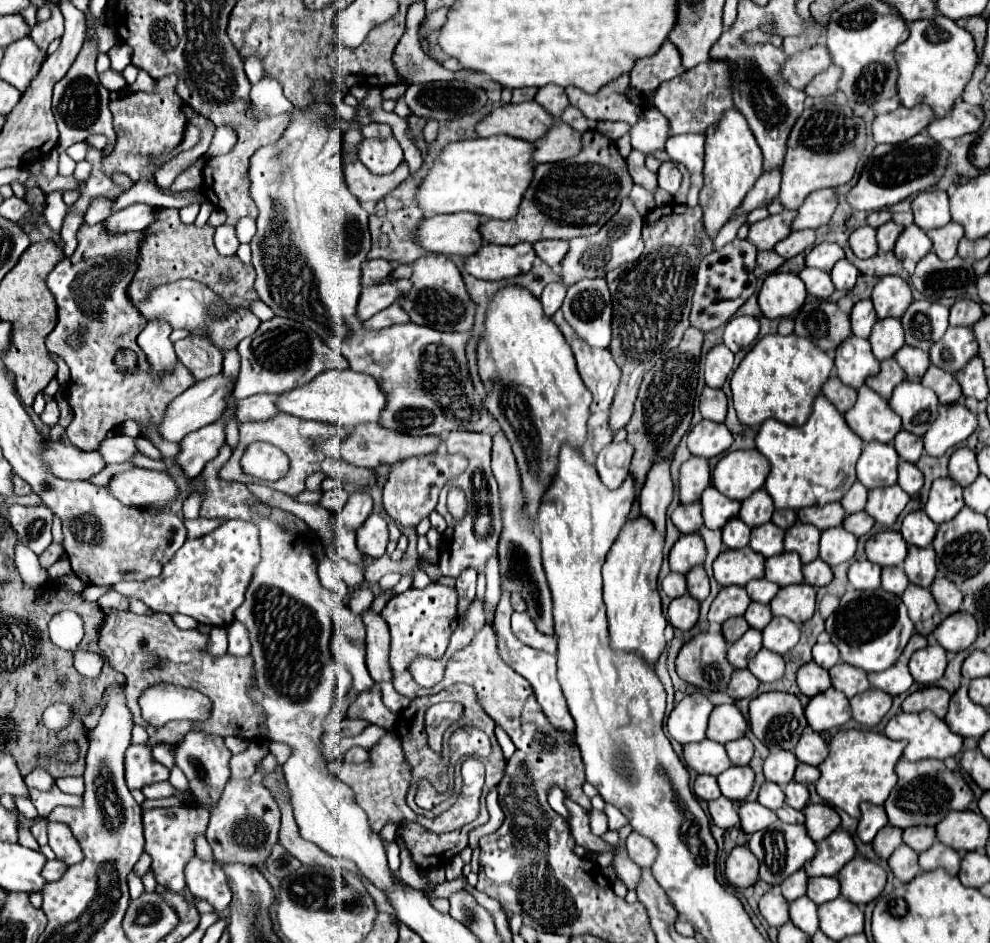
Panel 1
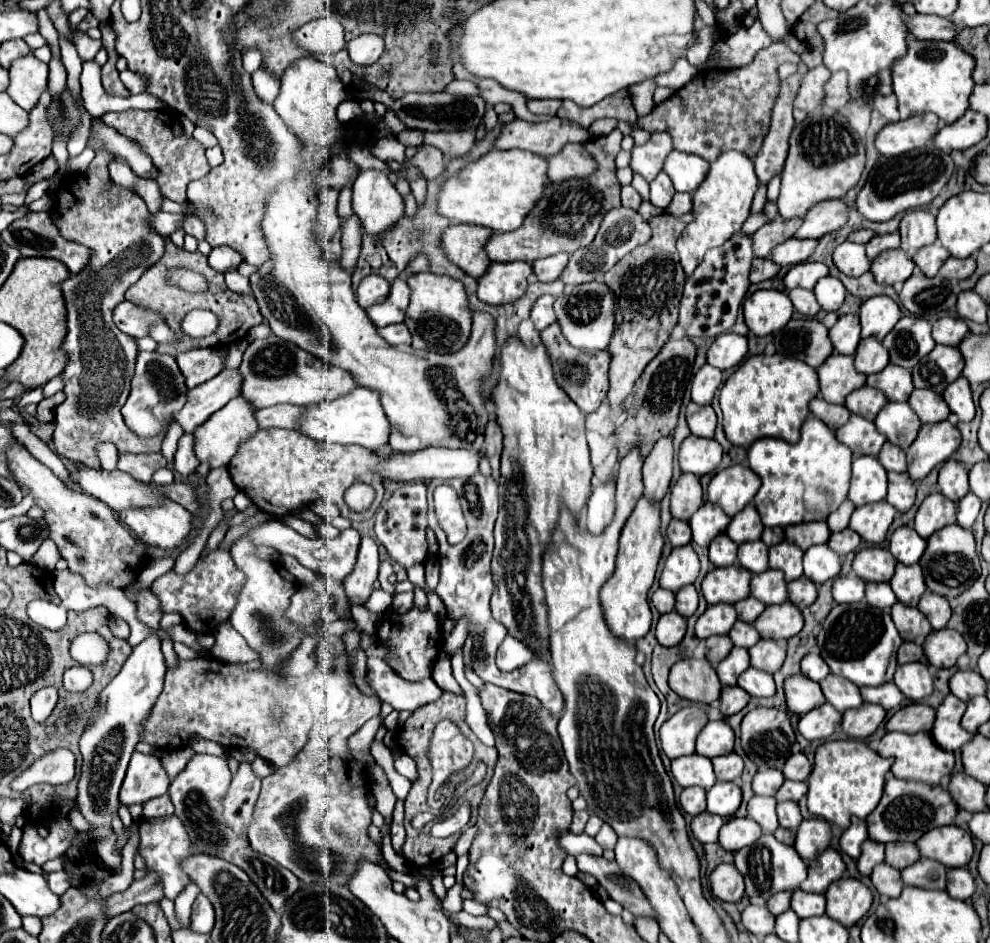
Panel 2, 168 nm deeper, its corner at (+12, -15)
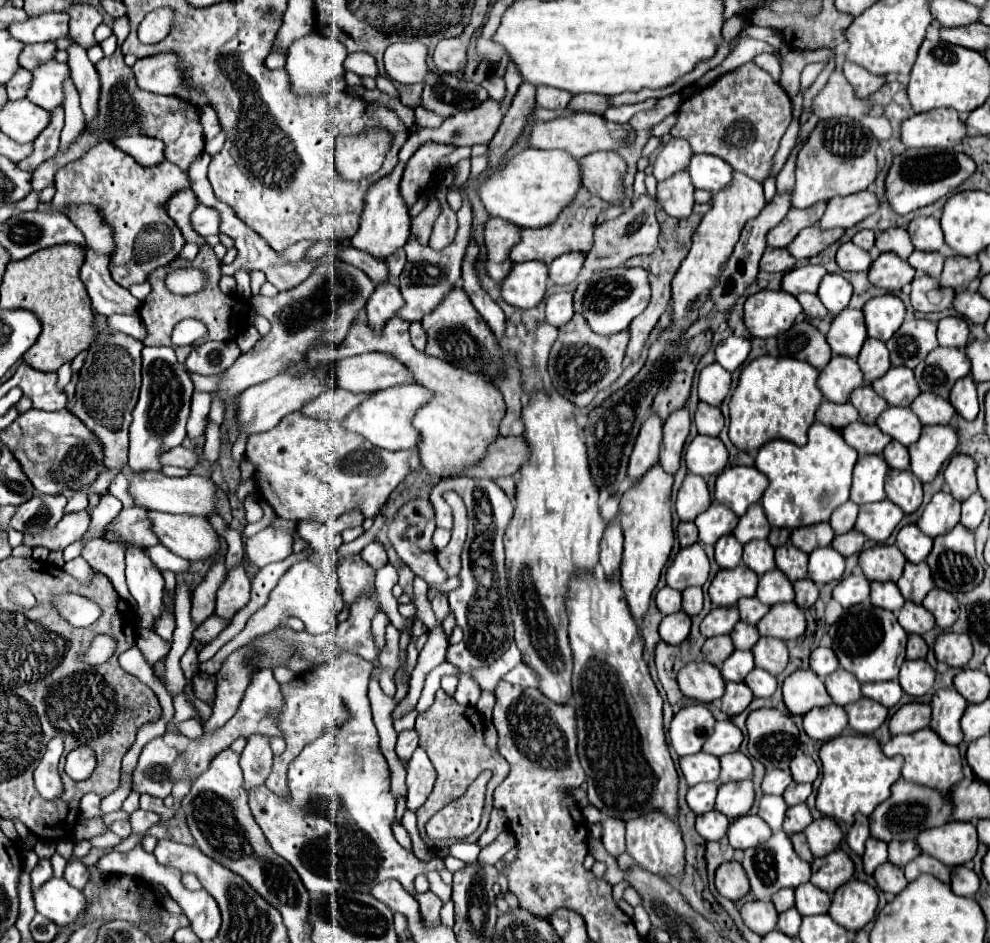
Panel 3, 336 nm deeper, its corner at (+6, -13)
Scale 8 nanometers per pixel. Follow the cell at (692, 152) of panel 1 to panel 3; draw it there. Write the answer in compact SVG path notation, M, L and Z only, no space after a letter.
M694 154L688 166L688 172L690 172L694 188L702 188L702 190L716 194L724 186L730 186L734 168L718 156Z

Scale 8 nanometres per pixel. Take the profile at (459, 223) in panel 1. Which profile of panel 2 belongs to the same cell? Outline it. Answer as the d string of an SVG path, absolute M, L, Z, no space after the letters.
M448 226L442 232L442 252L444 256L462 268L472 278L480 276L490 260L484 252L484 244L490 238L490 230L482 226Z

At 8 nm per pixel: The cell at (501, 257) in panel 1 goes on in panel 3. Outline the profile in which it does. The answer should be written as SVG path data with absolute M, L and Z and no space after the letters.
M544 262L514 264L502 282L502 298L516 308L536 308L546 294L548 266Z

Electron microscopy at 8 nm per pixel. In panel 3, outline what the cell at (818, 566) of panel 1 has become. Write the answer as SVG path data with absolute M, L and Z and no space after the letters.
M810 578L796 580L796 582L794 582L794 592L796 592L794 602L796 602L802 610L804 610L804 608L810 608L810 606L818 600L818 588L816 588L816 584L814 584Z

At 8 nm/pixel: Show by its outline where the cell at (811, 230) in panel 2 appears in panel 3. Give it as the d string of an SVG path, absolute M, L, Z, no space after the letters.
M864 190L852 196L836 196L828 202L826 214L820 220L820 228L850 228L880 208L880 200L874 192Z

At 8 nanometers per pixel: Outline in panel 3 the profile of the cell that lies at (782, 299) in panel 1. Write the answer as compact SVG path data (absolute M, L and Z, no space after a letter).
M760 290L744 302L744 324L756 338L786 332L802 312L800 302L784 290Z

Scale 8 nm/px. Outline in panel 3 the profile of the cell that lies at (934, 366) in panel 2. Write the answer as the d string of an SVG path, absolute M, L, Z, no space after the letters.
M940 346L916 366L914 374L922 392L934 392L942 398L948 398L956 380L970 374L970 360L960 348Z

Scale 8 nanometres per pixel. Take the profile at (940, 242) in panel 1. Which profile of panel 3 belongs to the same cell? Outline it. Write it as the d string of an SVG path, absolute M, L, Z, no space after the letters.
M914 250L908 258L908 264L914 268L914 270L920 270L924 272L926 276L932 276L932 278L940 278L942 274L942 264L944 264L944 256L940 252L920 252L920 250Z

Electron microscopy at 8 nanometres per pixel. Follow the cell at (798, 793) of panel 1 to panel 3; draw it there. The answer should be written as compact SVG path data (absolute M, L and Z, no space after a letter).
M806 804L792 806L792 808L788 808L786 818L784 818L784 832L788 836L792 836L796 832L802 832L810 822L812 822L812 816L810 816L810 810Z

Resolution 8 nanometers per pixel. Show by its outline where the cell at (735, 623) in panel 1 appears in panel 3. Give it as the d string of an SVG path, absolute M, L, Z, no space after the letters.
M714 636L714 638L708 638L702 646L702 654L704 654L704 660L714 664L714 666L722 666L722 662L734 652L734 644L732 644L732 638L730 636Z

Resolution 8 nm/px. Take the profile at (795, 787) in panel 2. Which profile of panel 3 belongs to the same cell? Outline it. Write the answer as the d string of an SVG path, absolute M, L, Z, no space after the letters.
M792 782L784 792L784 800L786 800L788 806L796 806L796 804L806 802L810 792L812 792L812 784L796 784L796 782Z

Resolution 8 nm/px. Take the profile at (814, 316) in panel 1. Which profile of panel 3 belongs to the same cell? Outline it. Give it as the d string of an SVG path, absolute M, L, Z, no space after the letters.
M808 322L794 324L790 330L782 332L778 336L778 348L782 356L804 360L816 370L822 370L832 358L826 336Z

